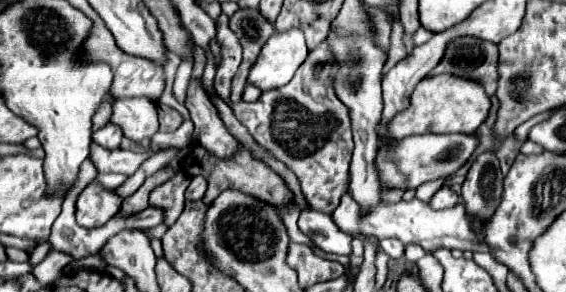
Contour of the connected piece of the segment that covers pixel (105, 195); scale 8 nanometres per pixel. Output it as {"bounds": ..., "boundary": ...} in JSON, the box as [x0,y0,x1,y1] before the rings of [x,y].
{"bounds":[75,180,123,228],"boundary":[[[93,180],[77,196],[75,204],[77,224],[85,228],[103,226],[105,222],[109,222],[109,218],[113,218],[113,214],[121,210],[121,202],[123,198],[115,190],[107,190],[97,180]]]}

